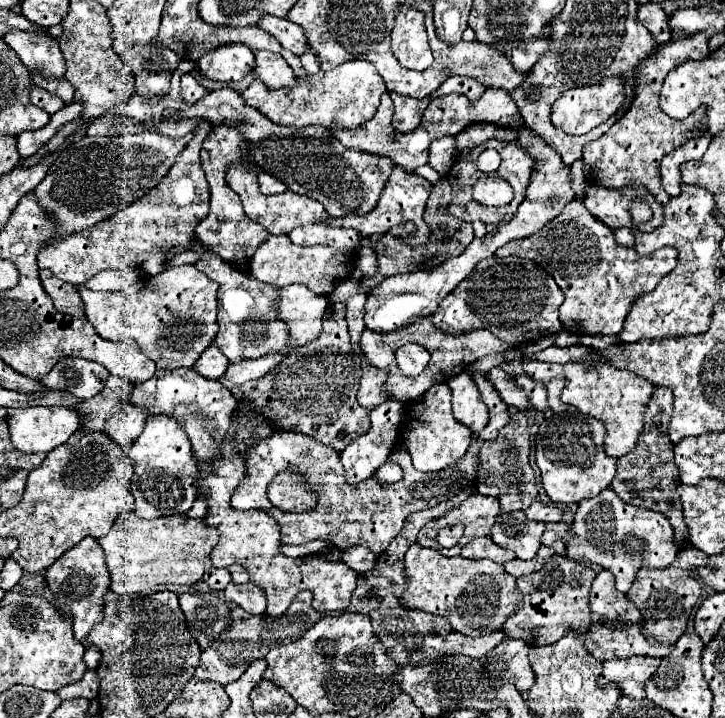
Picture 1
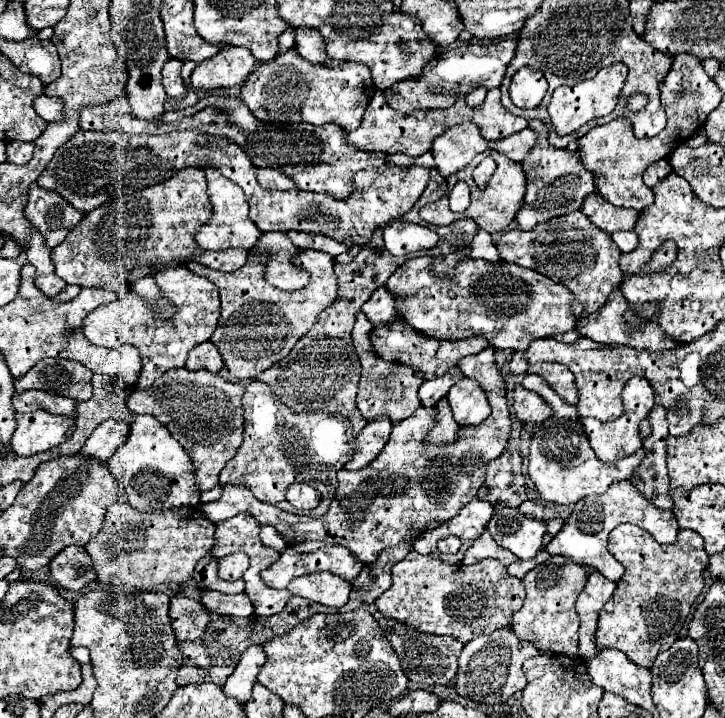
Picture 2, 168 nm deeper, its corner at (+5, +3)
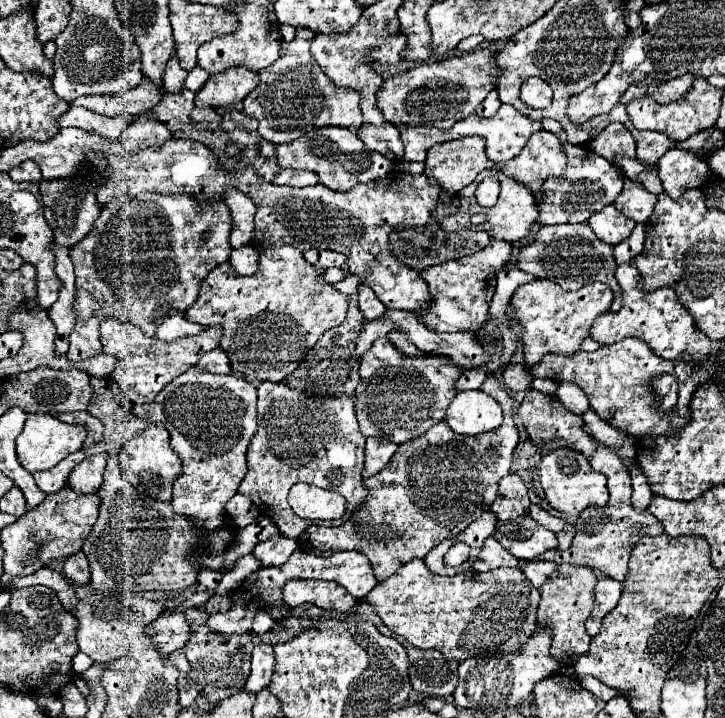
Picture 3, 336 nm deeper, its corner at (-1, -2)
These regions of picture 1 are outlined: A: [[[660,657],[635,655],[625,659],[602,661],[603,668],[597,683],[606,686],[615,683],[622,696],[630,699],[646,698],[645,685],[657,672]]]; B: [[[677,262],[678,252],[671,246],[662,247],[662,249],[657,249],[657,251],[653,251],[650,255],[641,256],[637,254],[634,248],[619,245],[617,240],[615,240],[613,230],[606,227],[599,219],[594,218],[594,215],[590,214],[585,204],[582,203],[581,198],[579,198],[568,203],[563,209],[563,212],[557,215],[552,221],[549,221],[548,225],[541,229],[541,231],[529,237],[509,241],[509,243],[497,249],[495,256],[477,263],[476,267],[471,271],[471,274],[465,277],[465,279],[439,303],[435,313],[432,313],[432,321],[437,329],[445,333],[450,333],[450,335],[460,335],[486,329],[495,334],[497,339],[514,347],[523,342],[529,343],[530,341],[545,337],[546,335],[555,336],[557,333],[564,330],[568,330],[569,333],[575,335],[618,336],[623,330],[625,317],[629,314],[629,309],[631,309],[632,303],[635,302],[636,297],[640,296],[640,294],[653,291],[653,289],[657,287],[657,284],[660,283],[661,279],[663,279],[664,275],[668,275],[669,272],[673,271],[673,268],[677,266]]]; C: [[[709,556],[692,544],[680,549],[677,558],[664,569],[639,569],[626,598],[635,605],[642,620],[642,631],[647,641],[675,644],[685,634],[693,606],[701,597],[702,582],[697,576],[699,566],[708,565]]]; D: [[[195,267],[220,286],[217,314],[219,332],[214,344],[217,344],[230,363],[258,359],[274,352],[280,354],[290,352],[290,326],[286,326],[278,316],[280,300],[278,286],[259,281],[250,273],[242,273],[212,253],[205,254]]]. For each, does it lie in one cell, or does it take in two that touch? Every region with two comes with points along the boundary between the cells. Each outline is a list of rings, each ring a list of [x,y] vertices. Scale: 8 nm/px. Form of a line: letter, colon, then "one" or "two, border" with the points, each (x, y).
A: one
B: two, border (495, 256), (513, 255), (533, 260), (556, 282), (564, 295), (558, 312), (566, 329)
C: one
D: one

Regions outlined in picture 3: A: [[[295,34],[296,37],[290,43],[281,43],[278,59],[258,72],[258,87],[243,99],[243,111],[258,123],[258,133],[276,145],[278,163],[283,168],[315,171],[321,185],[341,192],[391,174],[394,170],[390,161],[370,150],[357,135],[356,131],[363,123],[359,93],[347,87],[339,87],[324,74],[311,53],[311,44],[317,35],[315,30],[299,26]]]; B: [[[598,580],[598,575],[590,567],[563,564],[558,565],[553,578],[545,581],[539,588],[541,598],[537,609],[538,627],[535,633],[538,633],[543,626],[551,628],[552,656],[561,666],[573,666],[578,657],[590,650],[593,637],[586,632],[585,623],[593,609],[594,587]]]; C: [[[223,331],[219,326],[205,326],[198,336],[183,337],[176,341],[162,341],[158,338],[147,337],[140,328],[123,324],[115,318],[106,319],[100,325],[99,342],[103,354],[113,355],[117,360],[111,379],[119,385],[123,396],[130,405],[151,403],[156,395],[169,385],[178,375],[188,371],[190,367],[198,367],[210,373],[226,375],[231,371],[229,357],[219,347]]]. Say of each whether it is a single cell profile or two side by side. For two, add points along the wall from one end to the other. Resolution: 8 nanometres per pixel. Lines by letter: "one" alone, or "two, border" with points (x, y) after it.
A: two, border (355, 131), (337, 126), (321, 126), (294, 140), (276, 146)
B: one
C: two, border (218, 347), (215, 346), (206, 352), (197, 361), (196, 365)

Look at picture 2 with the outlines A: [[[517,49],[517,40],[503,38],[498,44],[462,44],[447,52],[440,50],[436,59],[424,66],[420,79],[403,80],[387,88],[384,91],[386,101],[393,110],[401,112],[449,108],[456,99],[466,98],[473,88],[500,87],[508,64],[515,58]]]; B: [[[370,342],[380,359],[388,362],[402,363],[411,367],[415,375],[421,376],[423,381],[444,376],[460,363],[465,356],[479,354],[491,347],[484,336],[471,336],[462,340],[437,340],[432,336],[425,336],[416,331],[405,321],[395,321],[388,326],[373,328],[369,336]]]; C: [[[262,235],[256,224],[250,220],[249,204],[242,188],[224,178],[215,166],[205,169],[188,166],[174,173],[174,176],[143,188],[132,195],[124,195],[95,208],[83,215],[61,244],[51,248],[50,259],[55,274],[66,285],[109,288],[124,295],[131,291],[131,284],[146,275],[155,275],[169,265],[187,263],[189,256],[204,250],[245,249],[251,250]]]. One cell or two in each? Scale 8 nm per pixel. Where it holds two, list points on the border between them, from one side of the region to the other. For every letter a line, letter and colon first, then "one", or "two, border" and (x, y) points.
A: one
B: one
C: two, border (204, 169), (206, 192), (211, 204), (211, 214), (194, 235), (195, 243), (200, 249)

